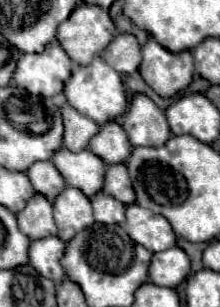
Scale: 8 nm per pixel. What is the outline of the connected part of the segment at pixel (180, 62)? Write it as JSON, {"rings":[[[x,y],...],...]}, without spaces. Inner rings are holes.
{"rings":[[[153,37],[141,47],[143,63],[139,67],[145,83],[161,97],[173,97],[187,89],[193,77],[193,57],[189,51],[171,53],[163,49]]]}

